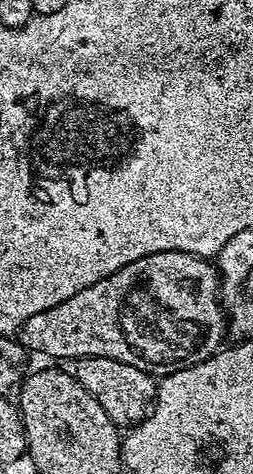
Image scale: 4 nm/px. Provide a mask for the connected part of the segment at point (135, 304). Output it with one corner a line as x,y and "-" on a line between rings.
173,250
144,256
112,272
112,276
84,288
84,292
68,296
68,300
56,304
56,308
28,316
16,337
27,351
34,353
35,350
50,358
120,360
120,364
132,364
132,368
140,368
145,374
165,376
200,364
217,354
223,349
222,337
227,337
227,334
228,319
220,301
217,265
198,254

